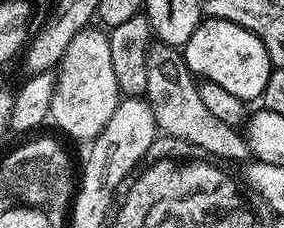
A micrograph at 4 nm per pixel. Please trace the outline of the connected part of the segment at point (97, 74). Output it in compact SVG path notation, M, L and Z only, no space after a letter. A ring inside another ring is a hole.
M85 27L67 42L61 63L55 69L49 117L69 136L92 142L111 119L121 96L111 66L109 37L100 27ZM98 28L98 29L97 29ZM101 32L102 33L101 33Z

